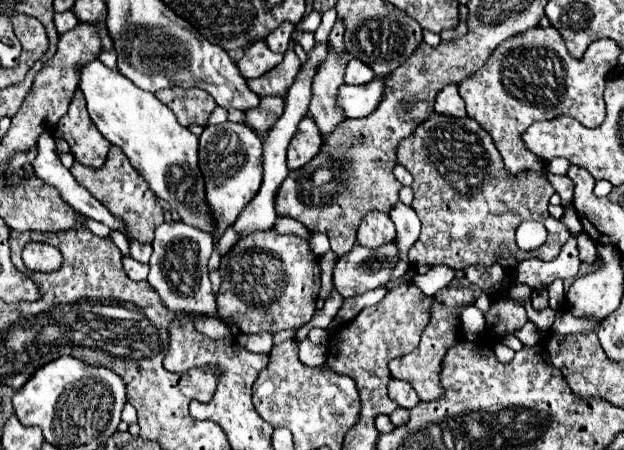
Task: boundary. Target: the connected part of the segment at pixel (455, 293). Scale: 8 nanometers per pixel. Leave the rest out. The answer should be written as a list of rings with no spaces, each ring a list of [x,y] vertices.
[[[446,286],[446,288],[438,290],[434,294],[430,322],[420,336],[420,346],[406,356],[394,358],[388,364],[390,374],[394,378],[410,382],[422,402],[432,402],[432,400],[438,400],[442,396],[444,390],[442,390],[442,384],[440,384],[440,370],[442,370],[444,354],[448,352],[448,348],[452,348],[452,344],[456,344],[462,338],[462,332],[460,332],[460,304],[474,304],[474,300],[476,300],[474,292],[468,286],[460,286],[460,288],[458,286]]]

